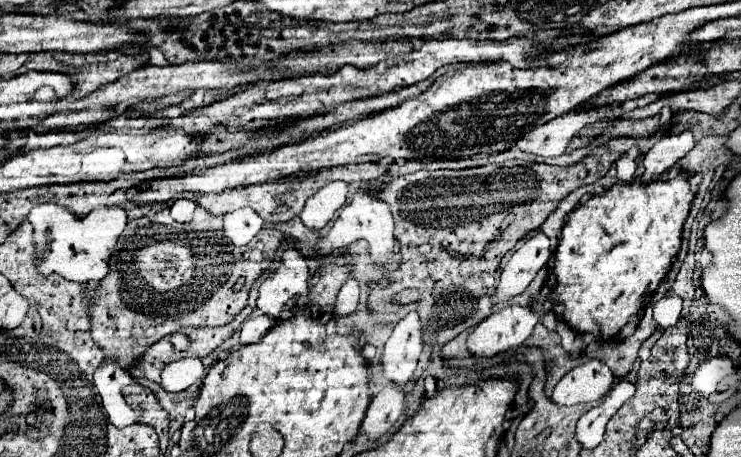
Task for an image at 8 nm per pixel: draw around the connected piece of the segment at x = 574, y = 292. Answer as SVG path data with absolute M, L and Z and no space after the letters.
M680 171L674 179L658 179L644 183L636 177L630 183L614 183L602 195L594 195L590 201L580 205L568 215L566 225L562 227L560 243L554 253L552 275L558 281L558 287L552 291L550 301L564 305L564 317L574 331L594 333L604 339L614 337L626 323L628 317L638 311L638 305L652 297L662 277L668 273L678 249L682 225L688 217L694 191L690 187L690 173Z

